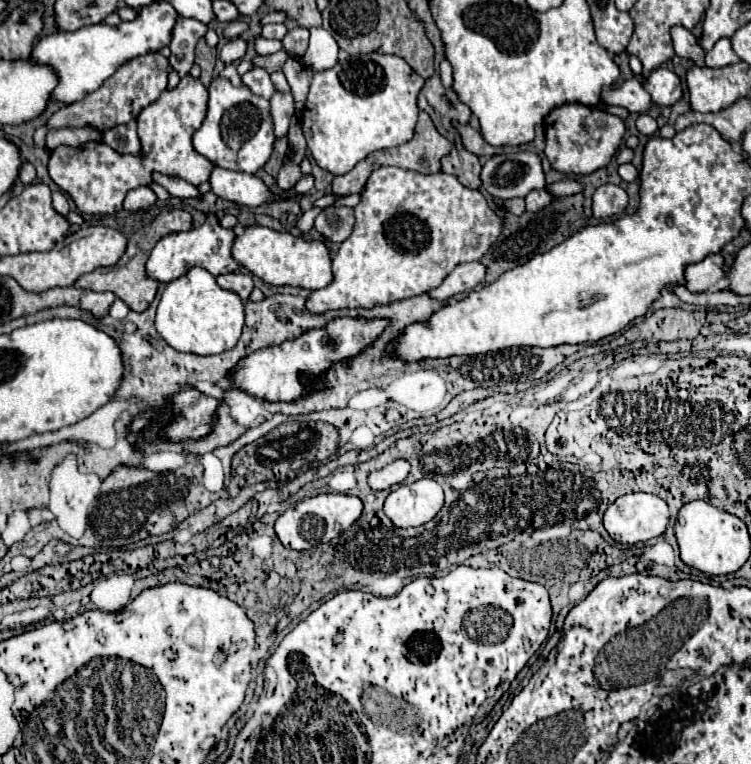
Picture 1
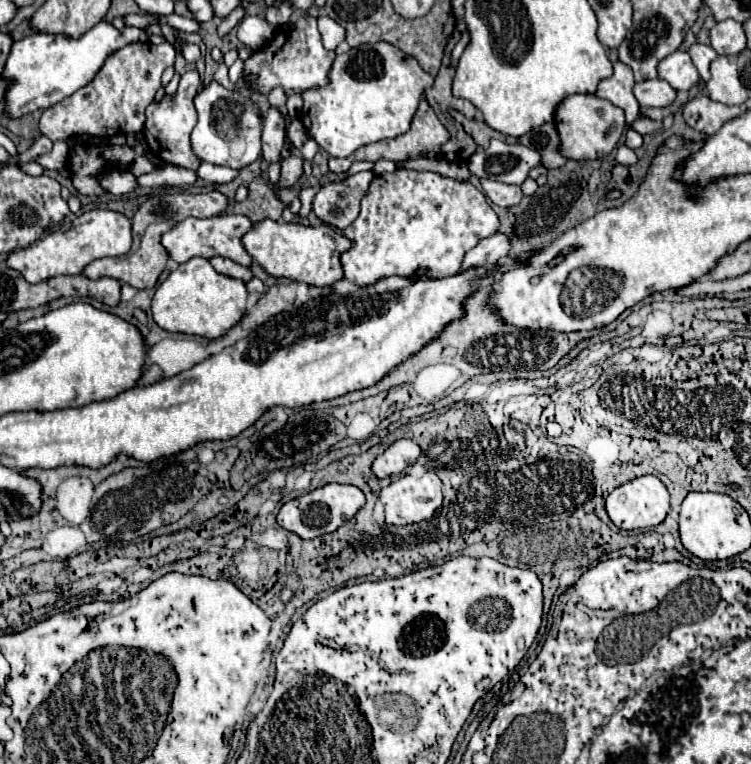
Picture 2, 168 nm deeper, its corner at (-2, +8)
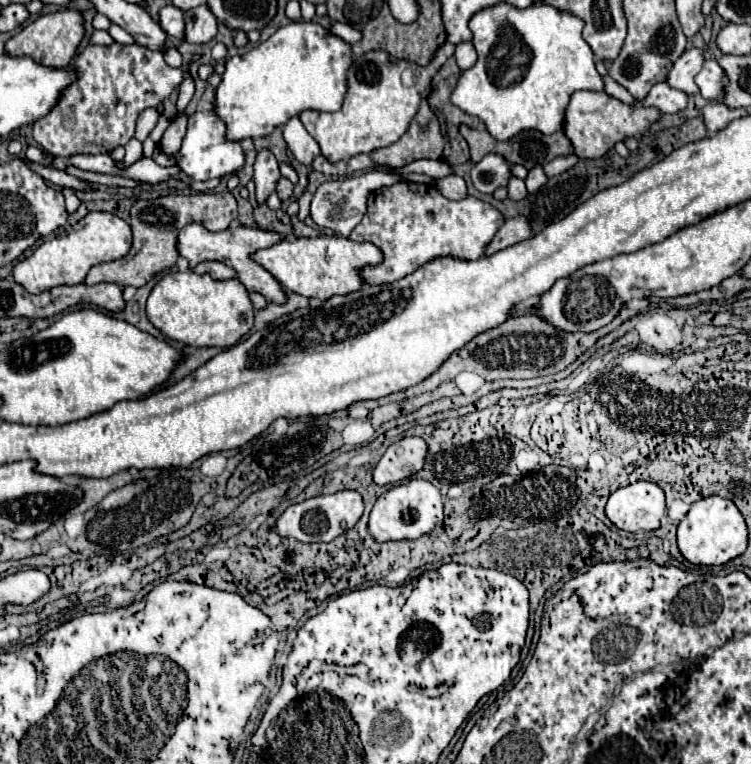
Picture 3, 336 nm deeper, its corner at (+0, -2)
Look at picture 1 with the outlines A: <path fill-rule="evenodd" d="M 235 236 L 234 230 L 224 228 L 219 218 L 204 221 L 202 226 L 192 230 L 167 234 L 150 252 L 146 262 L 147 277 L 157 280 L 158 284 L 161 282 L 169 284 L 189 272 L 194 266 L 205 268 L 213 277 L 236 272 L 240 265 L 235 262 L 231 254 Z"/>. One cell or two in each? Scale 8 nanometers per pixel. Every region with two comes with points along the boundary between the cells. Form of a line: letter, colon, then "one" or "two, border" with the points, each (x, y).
A: one

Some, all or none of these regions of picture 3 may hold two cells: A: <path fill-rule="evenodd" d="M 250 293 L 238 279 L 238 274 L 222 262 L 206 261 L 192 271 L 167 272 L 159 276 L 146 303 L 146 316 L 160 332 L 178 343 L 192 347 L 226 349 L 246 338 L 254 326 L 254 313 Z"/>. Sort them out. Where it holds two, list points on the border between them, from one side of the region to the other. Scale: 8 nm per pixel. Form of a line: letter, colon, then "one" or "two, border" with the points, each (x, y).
A: two, border (191, 271), (208, 273), (215, 279), (237, 279)

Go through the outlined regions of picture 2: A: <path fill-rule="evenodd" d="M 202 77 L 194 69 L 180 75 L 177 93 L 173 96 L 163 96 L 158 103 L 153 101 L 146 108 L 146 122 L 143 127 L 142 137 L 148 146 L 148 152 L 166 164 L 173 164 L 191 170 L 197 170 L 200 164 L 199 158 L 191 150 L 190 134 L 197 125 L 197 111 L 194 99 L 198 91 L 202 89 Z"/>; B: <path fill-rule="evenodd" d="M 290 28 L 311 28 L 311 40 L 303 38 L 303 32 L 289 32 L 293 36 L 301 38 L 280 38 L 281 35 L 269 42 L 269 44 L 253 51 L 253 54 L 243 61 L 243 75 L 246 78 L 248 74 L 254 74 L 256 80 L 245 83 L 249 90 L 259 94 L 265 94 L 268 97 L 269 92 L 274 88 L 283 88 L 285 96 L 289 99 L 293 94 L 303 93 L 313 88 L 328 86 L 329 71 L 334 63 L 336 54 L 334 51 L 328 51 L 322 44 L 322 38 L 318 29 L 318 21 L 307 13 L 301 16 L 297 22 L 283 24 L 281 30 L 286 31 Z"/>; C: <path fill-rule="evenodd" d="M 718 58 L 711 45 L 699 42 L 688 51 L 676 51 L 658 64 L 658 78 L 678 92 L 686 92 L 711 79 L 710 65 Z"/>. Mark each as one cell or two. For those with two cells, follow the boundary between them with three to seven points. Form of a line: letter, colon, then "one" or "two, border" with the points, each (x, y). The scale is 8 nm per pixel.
A: one
B: one
C: two, border (688, 50), (691, 61), (698, 71), (701, 83)

